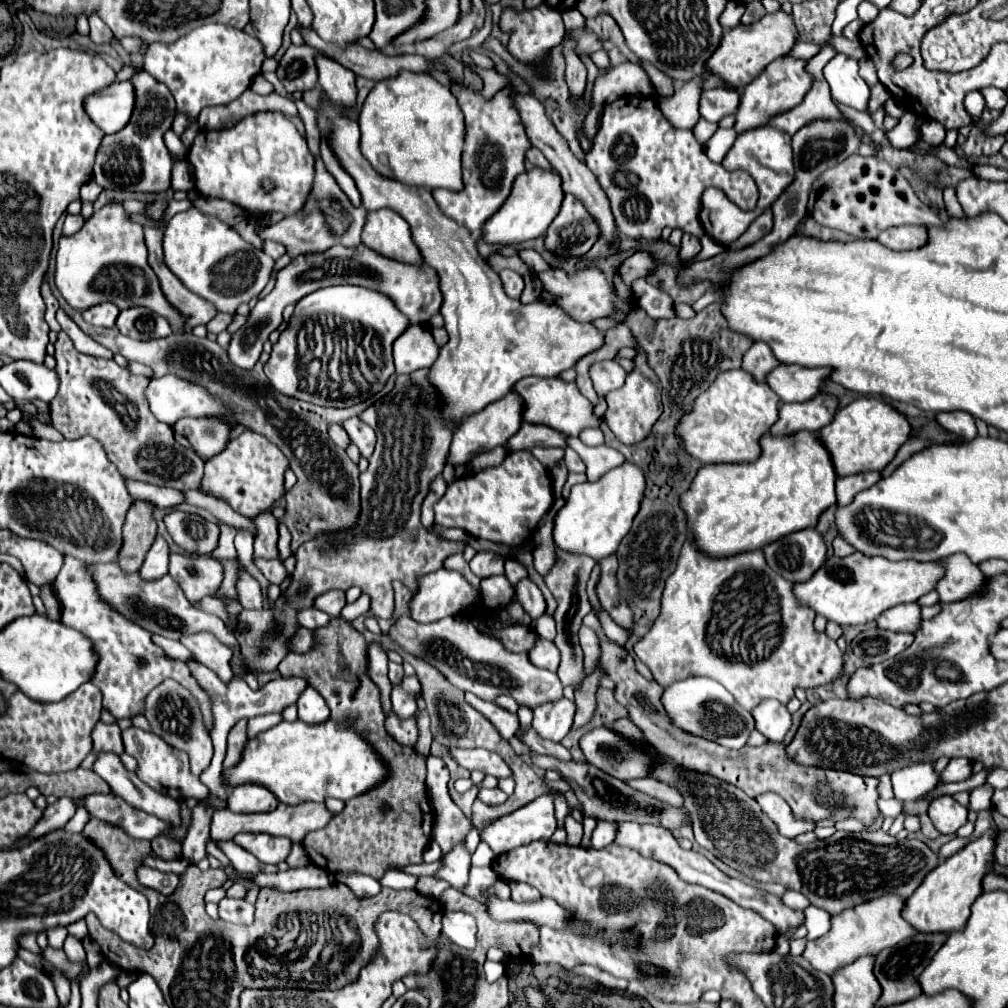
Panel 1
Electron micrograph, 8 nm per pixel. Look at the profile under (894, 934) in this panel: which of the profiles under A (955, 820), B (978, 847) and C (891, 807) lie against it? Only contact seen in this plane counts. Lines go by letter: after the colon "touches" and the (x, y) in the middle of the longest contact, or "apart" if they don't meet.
A: apart
B: touches (906, 919)
C: apart

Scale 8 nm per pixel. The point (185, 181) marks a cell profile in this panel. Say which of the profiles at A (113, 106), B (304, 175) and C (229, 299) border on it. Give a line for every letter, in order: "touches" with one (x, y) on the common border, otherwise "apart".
A: apart
B: touches (193, 171)
C: apart

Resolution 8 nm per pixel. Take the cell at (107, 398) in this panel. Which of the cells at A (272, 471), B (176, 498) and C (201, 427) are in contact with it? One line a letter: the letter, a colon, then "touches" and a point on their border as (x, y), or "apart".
A: touches (202, 477)
B: touches (154, 485)
C: touches (197, 454)

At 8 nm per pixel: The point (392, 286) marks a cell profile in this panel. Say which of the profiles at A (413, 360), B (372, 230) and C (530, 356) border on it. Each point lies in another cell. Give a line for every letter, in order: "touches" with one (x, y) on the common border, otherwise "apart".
A: touches (421, 325)
B: touches (389, 257)
C: touches (439, 282)

